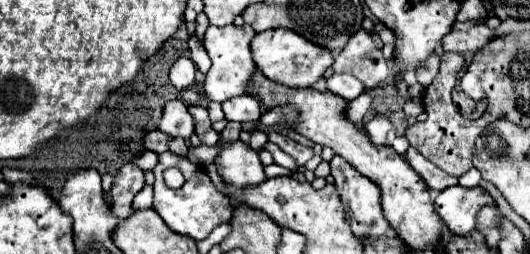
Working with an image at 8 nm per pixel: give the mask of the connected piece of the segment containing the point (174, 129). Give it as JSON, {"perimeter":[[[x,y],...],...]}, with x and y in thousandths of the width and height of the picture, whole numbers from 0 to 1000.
{"perimeter":[[[323,394],[311,409],[308,425],[308,457],[300,480],[300,512],[311,520],[315,535],[345,535],[349,551],[357,551],[364,535],[364,465],[353,433],[353,409],[342,394]]]}

